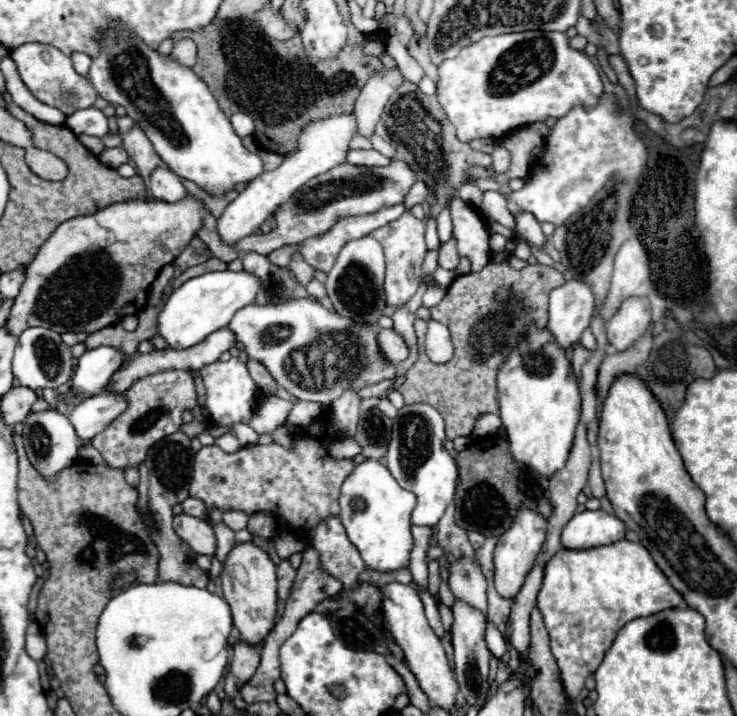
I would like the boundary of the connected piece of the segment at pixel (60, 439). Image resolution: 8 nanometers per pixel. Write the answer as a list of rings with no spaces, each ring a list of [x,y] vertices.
[[[56,408],[30,412],[24,420],[22,438],[24,438],[24,446],[26,446],[32,466],[46,478],[54,478],[60,470],[64,470],[66,466],[72,466],[78,456],[80,438],[76,436],[70,420],[64,414],[60,414]]]

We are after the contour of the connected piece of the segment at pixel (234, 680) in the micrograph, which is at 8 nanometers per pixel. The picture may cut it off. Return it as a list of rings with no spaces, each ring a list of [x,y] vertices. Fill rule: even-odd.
[[[238,640],[234,644],[234,658],[226,674],[226,688],[224,688],[228,700],[232,700],[242,688],[242,684],[246,684],[254,676],[258,660],[260,660],[260,646],[252,646],[244,640]]]

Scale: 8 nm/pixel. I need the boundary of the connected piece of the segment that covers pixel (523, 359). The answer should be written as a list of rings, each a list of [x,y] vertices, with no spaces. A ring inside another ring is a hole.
[[[532,324],[526,338],[512,348],[500,366],[496,384],[500,418],[508,434],[512,456],[550,478],[566,464],[580,418],[580,392],[566,350],[554,344],[550,332]]]

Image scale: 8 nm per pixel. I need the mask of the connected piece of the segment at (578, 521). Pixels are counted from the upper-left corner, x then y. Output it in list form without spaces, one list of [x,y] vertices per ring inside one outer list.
[[[598,510],[576,512],[562,530],[562,548],[596,548],[622,540],[626,526],[614,514]]]

